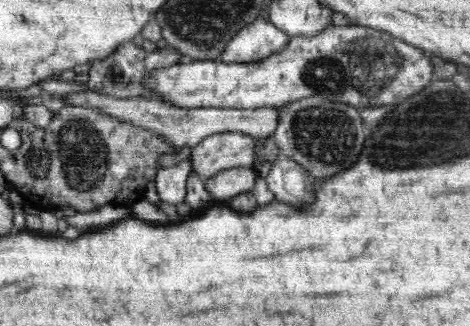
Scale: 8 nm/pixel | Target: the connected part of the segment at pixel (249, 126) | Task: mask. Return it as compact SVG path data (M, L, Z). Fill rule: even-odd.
M87 90L85 93L75 95L63 95L64 100L69 105L75 105L93 110L105 112L105 115L113 116L114 119L121 120L122 123L135 124L141 129L147 129L160 138L164 138L177 154L189 146L197 146L201 140L207 136L222 132L241 132L255 138L267 137L274 134L274 130L279 126L279 116L281 107L271 106L256 108L254 110L244 110L243 108L179 108L173 107L163 101L155 99L145 99L144 97L129 97L121 99L119 97L105 95Z

